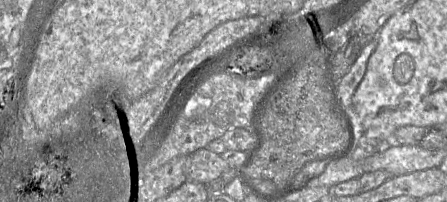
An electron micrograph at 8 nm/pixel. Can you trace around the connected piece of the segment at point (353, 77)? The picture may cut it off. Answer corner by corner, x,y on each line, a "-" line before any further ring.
378,38
364,46
348,73
337,83
337,96
345,109
353,108
353,95
365,76
369,58
377,46

